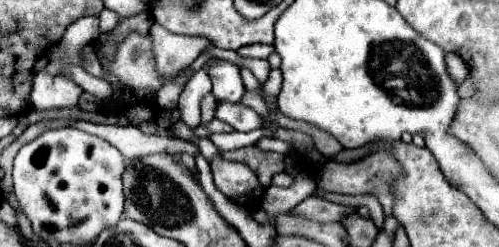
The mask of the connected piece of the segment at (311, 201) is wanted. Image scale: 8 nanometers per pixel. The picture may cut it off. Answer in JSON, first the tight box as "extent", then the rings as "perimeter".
{"extent":[293,195,351,221],"perimeter":[[[311,195],[305,201],[301,201],[293,211],[297,211],[303,217],[317,219],[317,221],[341,221],[341,215],[349,213],[351,207],[343,207],[343,205],[325,199],[317,199]]]}

